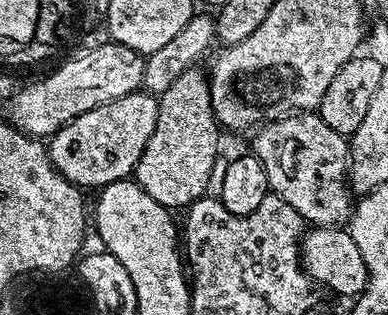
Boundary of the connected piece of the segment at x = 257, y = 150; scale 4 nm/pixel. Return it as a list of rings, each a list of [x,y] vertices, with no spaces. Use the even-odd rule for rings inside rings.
[[[315,111],[284,117],[281,121],[266,122],[255,135],[256,137],[251,141],[250,152],[261,163],[261,167],[265,167],[268,190],[285,199],[285,203],[289,203],[289,207],[293,207],[293,211],[297,211],[297,215],[301,215],[304,222],[315,227],[339,227],[350,218],[353,194],[347,176],[348,138],[333,131],[333,127],[329,127],[329,123],[321,120],[318,112]]]

